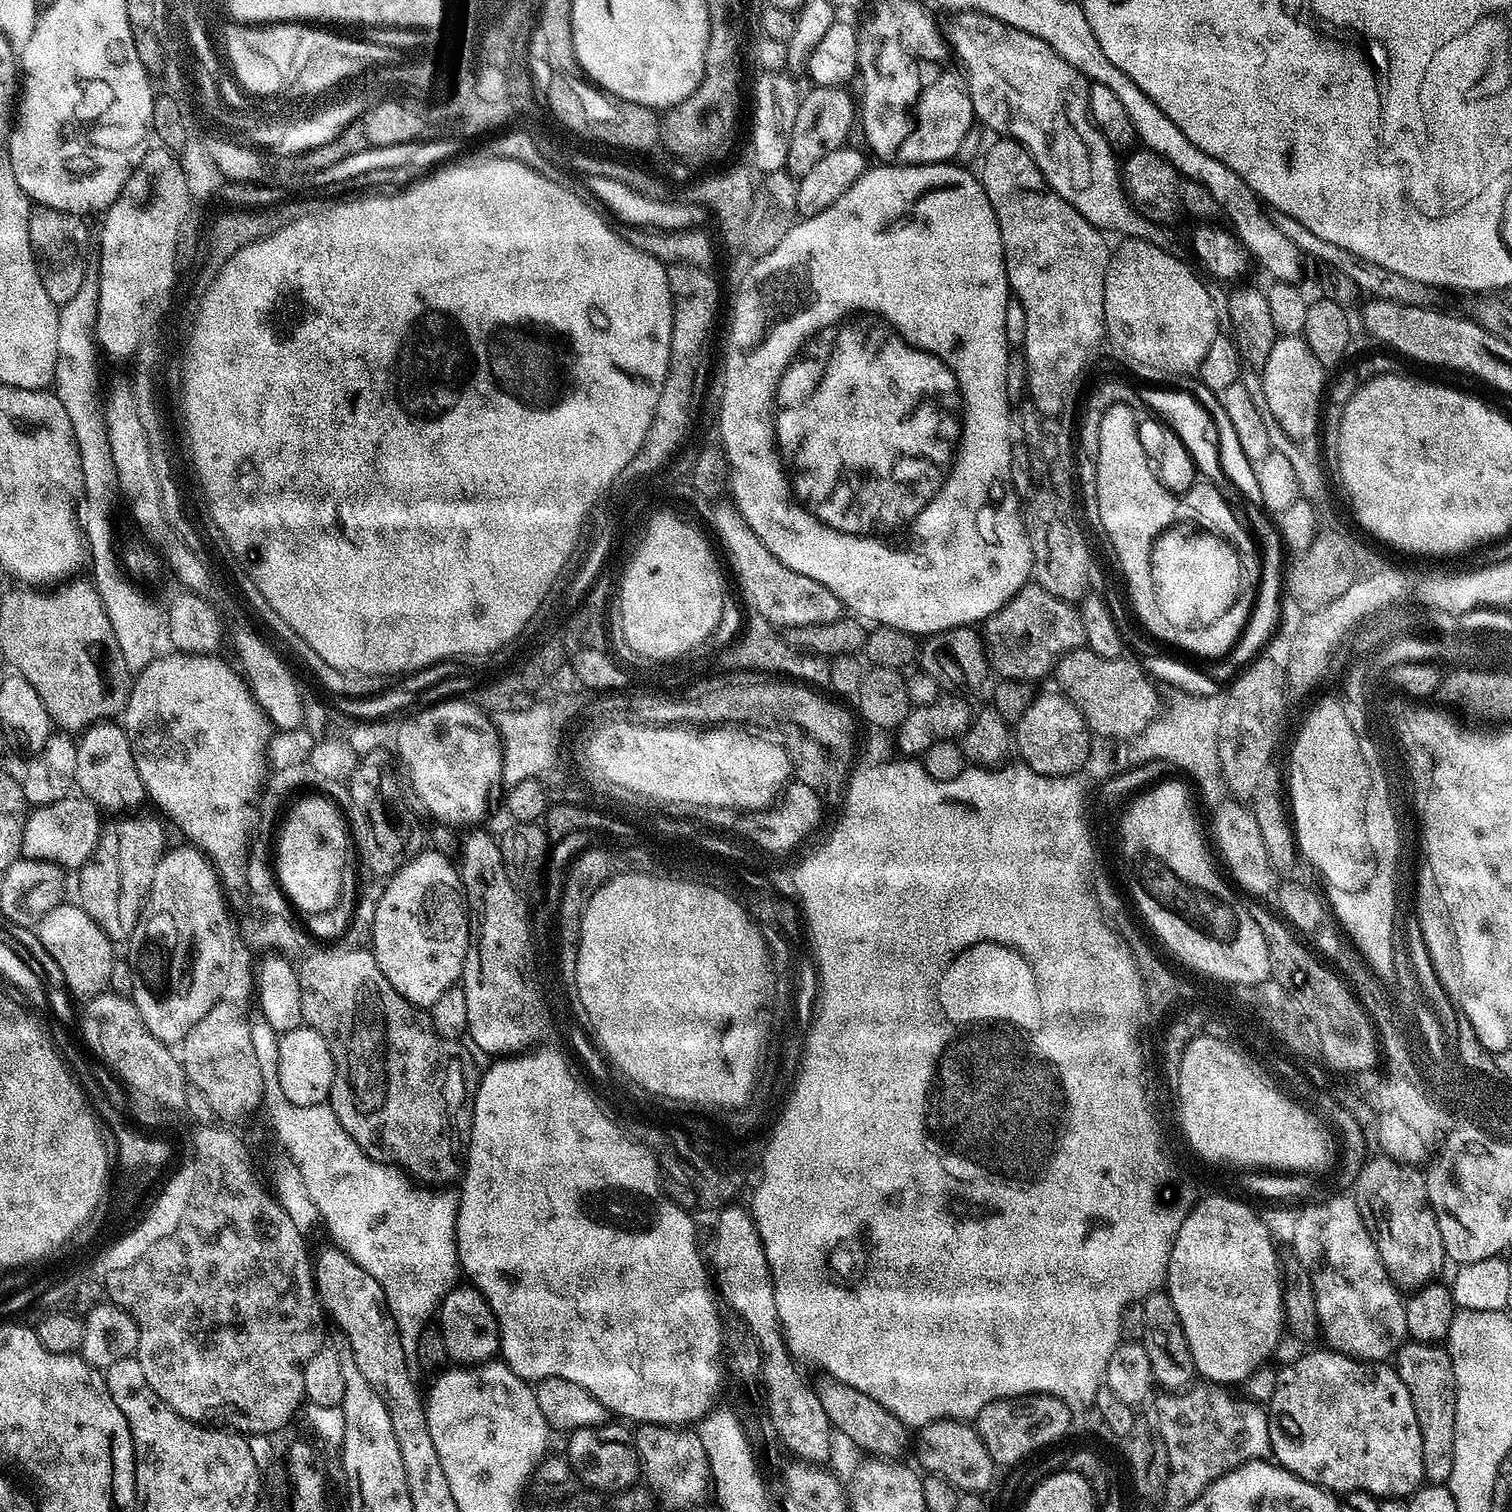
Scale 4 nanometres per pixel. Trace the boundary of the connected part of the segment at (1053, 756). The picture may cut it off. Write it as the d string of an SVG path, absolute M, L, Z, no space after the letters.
M1059 691L1044 692L1033 699L1032 705L1014 724L1014 748L1020 751L1019 759L1043 776L1070 776L1079 773L1090 757L1084 716Z

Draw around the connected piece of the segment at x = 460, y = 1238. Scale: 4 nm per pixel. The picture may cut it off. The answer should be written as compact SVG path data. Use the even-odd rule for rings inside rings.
M540 1053L537 1056L524 1057L524 1060L512 1060L508 1062L505 1058L497 1059L492 1062L488 1068L488 1073L479 1077L476 1086L476 1101L474 1102L474 1110L472 1111L472 1133L468 1139L468 1155L464 1165L464 1175L458 1184L458 1214L456 1215L456 1253L460 1259L461 1273L468 1276L467 1283L471 1287L478 1289L486 1298L486 1302L490 1306L490 1310L494 1314L496 1323L500 1326L500 1350L499 1355L502 1357L503 1363L510 1366L510 1370L514 1370L514 1374L518 1374L518 1378L529 1382L539 1382L546 1378L566 1378L566 1382L578 1382L578 1386L582 1386L586 1390L590 1390L590 1394L594 1394L594 1398L598 1398L598 1402L602 1402L602 1406L608 1408L609 1413L613 1417L623 1418L625 1421L636 1420L637 1425L641 1424L664 1424L667 1426L692 1426L697 1422L704 1420L717 1407L716 1395L720 1392L720 1383L723 1382L724 1376L726 1380L726 1364L722 1359L724 1355L724 1326L722 1323L721 1309L716 1309L716 1300L718 1304L718 1296L714 1291L713 1281L710 1279L710 1268L700 1257L700 1244L696 1241L696 1224L688 1217L688 1212L679 1203L670 1206L664 1210L664 1214L660 1218L650 1218L650 1234L646 1234L646 1238L642 1238L642 1234L626 1234L620 1232L616 1228L618 1226L618 1216L620 1210L616 1208L616 1202L612 1204L612 1200L618 1200L618 1194L624 1194L624 1186L630 1190L642 1190L642 1192L654 1192L654 1180L642 1180L642 1172L648 1172L650 1164L642 1164L648 1162L647 1156L640 1153L640 1148L632 1147L632 1144L624 1143L616 1135L616 1129L608 1124L604 1117L600 1116L596 1108L593 1108L592 1101L576 1088L576 1084L569 1080L567 1072L564 1072L564 1064L560 1063L559 1057L552 1053Z

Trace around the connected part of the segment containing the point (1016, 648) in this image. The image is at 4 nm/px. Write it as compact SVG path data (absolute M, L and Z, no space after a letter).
M1035 582L1025 584L999 610L986 618L982 639L991 669L997 671L1001 679L1025 682L1037 682L1047 673L1049 675L1065 652L1072 652L1086 643L1077 607L1050 594Z

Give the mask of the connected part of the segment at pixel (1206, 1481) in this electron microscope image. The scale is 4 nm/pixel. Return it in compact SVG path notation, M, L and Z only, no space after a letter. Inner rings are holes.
M1200 1382L1200 1385L1198 1384L1181 1391L1179 1394L1164 1394L1160 1396L1163 1401L1163 1415L1161 1417L1164 1420L1164 1435L1167 1436L1172 1456L1172 1500L1175 1501L1175 1505L1180 1506L1182 1509L1190 1502L1197 1500L1215 1480L1222 1478L1230 1470L1234 1470L1251 1460L1263 1460L1272 1451L1270 1430L1268 1429L1268 1414L1261 1405L1259 1408L1258 1405L1251 1404L1248 1400L1235 1400L1234 1397L1228 1396L1229 1389L1227 1387L1211 1382ZM1196 1420L1198 1420L1200 1438L1208 1438L1208 1442L1206 1442L1206 1446L1202 1446L1200 1454L1194 1452L1194 1450L1190 1452L1190 1448L1184 1450L1182 1444L1178 1448L1178 1440L1182 1440L1184 1436L1190 1436L1190 1430L1188 1430L1188 1434L1182 1432L1184 1426L1190 1426L1190 1422L1196 1422Z

